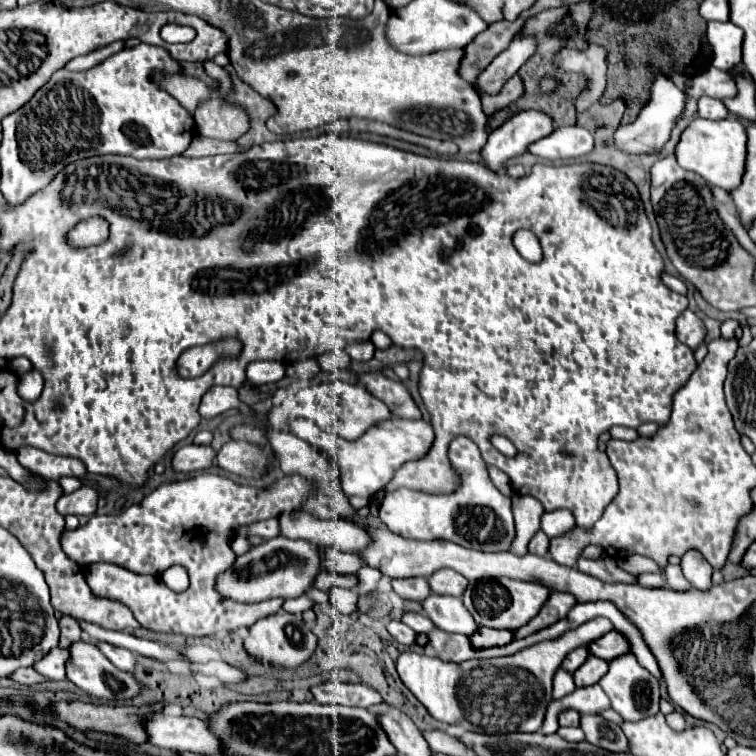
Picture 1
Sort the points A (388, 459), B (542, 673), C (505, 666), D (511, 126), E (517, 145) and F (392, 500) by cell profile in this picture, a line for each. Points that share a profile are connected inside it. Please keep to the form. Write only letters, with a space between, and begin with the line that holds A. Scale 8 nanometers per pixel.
A
B C
D E
F

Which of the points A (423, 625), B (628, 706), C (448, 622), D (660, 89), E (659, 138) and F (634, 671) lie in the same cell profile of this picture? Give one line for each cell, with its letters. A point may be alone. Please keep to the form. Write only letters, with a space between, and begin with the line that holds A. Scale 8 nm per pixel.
A
B F
C
D E

